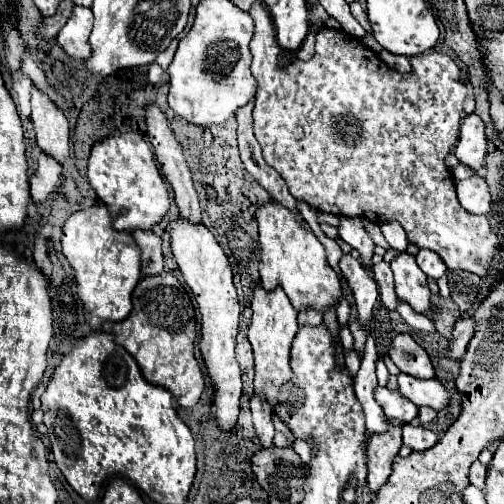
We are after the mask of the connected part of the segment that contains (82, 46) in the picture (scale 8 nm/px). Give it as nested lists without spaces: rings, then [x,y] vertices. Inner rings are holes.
[[[76,5],[72,11],[72,17],[66,21],[66,25],[60,29],[58,33],[58,43],[62,45],[62,49],[76,59],[78,63],[82,63],[86,57],[90,57],[92,49],[88,45],[88,37],[92,33],[92,11],[86,7]]]

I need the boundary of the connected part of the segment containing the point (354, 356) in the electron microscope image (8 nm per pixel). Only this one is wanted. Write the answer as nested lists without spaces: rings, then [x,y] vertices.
[[[350,349],[350,351],[344,351],[344,361],[346,361],[346,369],[356,375],[358,373],[358,367],[360,367],[360,361],[362,357],[356,353],[356,349]]]

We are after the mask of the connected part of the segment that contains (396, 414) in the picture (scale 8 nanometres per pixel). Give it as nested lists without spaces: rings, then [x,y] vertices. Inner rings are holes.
[[[376,387],[374,395],[388,419],[398,421],[398,423],[410,423],[418,417],[418,407],[412,401],[406,401],[406,397],[402,397],[402,393],[390,391],[386,387]]]

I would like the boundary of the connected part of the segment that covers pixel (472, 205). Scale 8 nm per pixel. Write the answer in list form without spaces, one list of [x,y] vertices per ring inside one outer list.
[[[472,175],[470,179],[456,181],[456,195],[460,205],[474,215],[488,215],[492,211],[492,197],[488,193],[486,181],[480,175]]]

